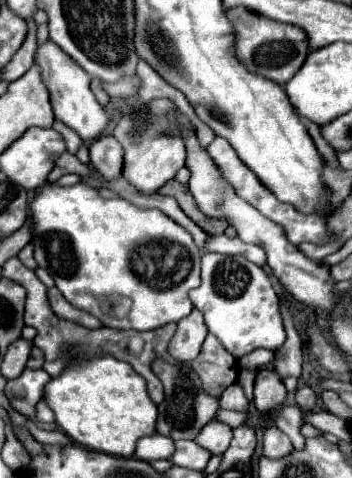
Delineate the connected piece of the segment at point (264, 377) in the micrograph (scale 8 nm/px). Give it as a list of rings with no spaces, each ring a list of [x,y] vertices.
[[[260,370],[256,374],[256,384],[254,384],[254,404],[258,412],[268,412],[274,406],[282,406],[284,398],[286,398],[286,388],[278,372]]]

